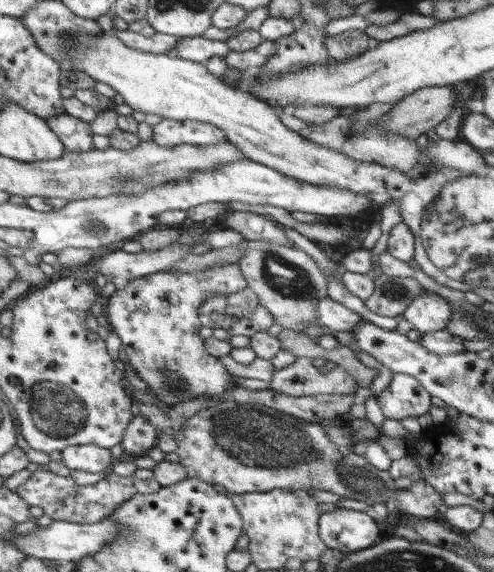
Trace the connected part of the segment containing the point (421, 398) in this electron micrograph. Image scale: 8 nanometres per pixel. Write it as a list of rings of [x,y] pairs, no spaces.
[[[394,373],[376,400],[383,415],[394,420],[427,415],[431,407],[430,393],[418,379],[404,373]]]

